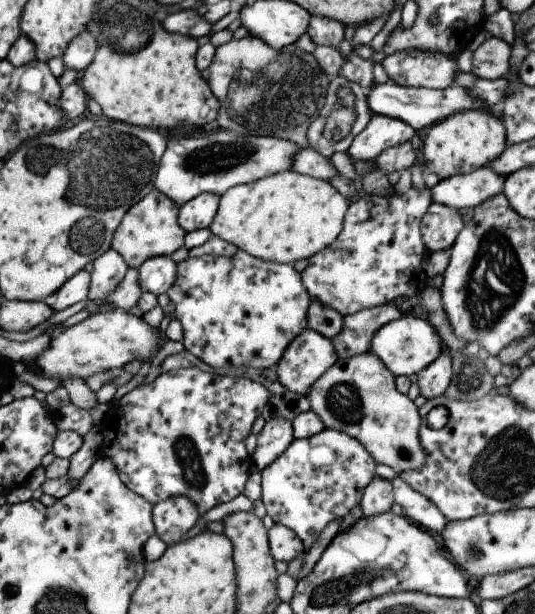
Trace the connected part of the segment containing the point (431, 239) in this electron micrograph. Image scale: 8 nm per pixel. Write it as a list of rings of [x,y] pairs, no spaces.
[[[431,202],[421,217],[421,241],[427,252],[444,251],[451,247],[463,226],[458,210]]]

